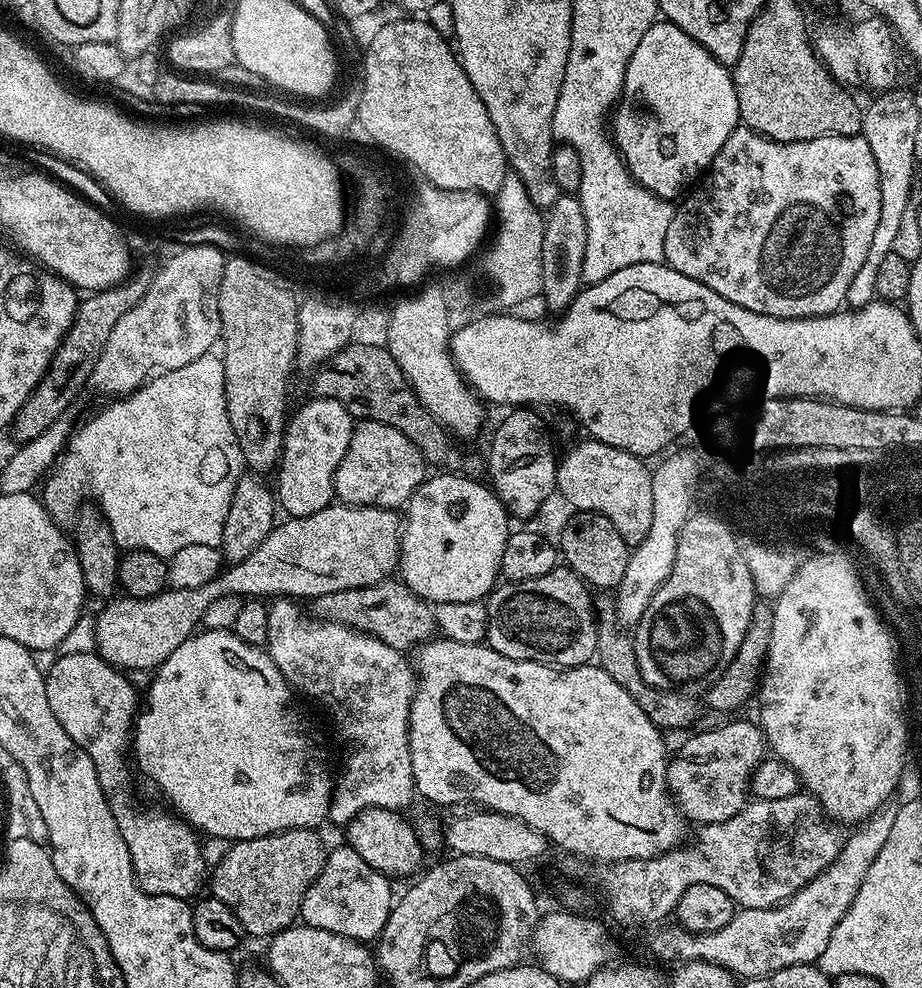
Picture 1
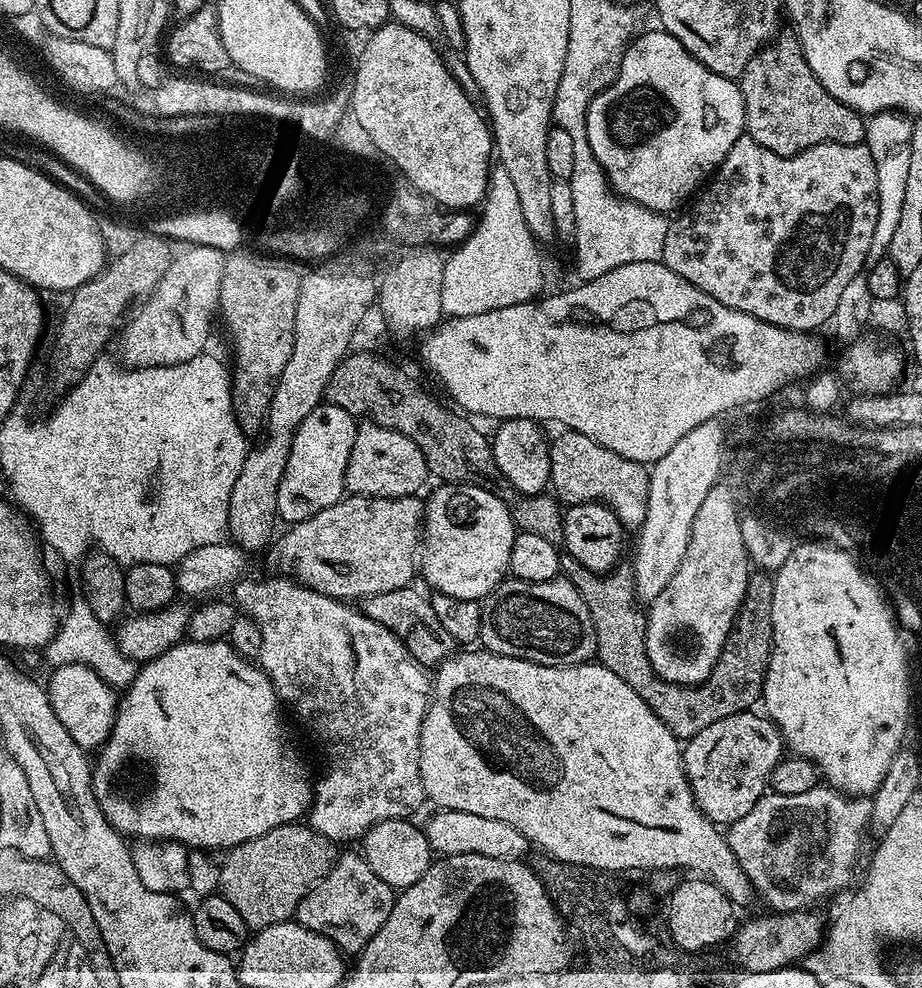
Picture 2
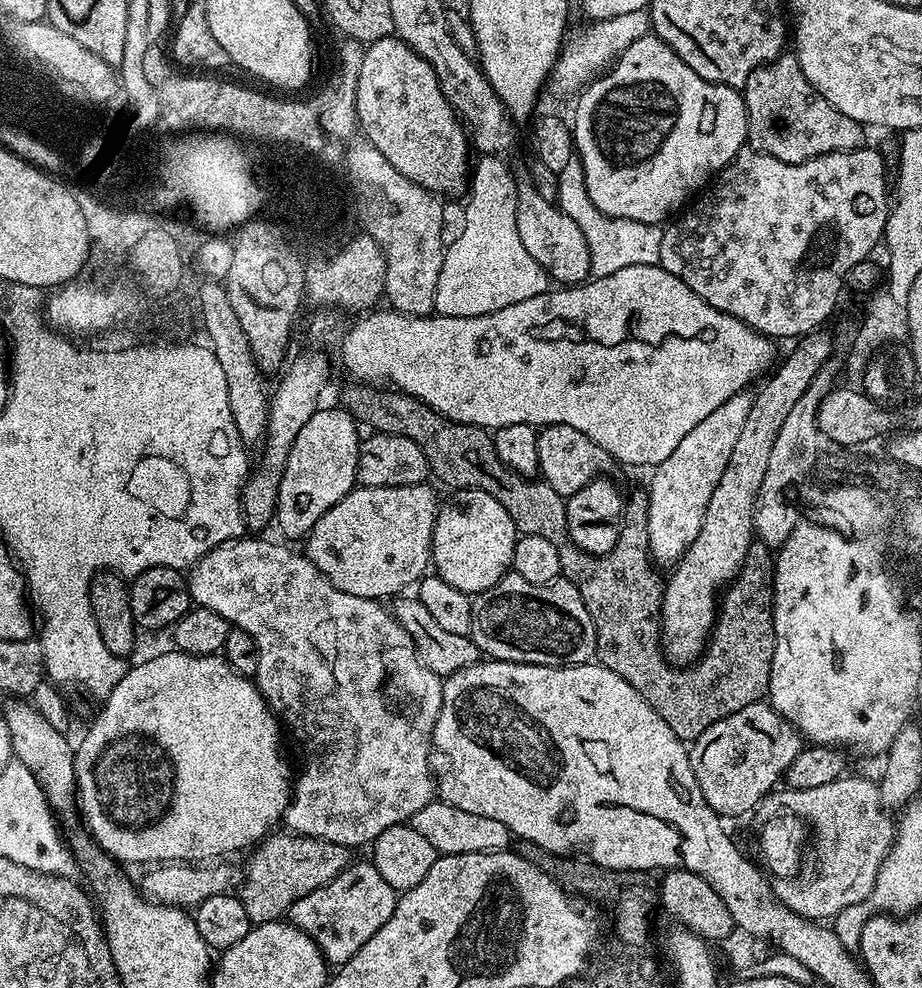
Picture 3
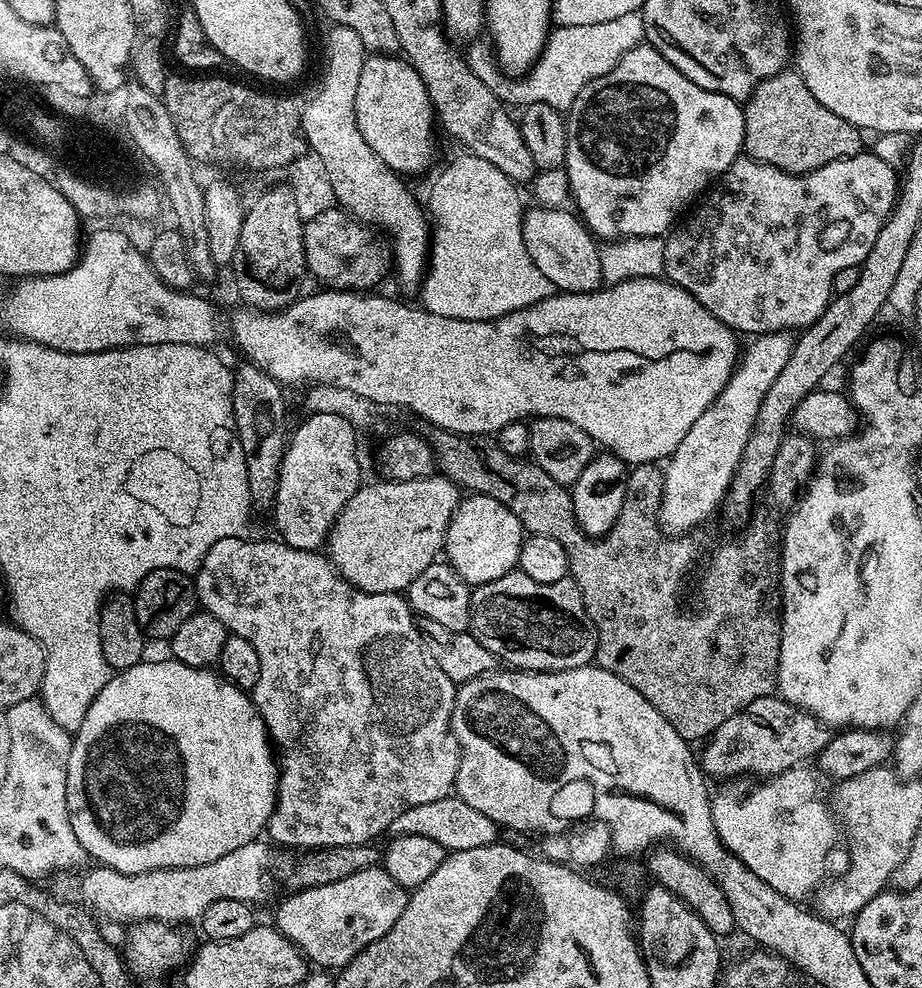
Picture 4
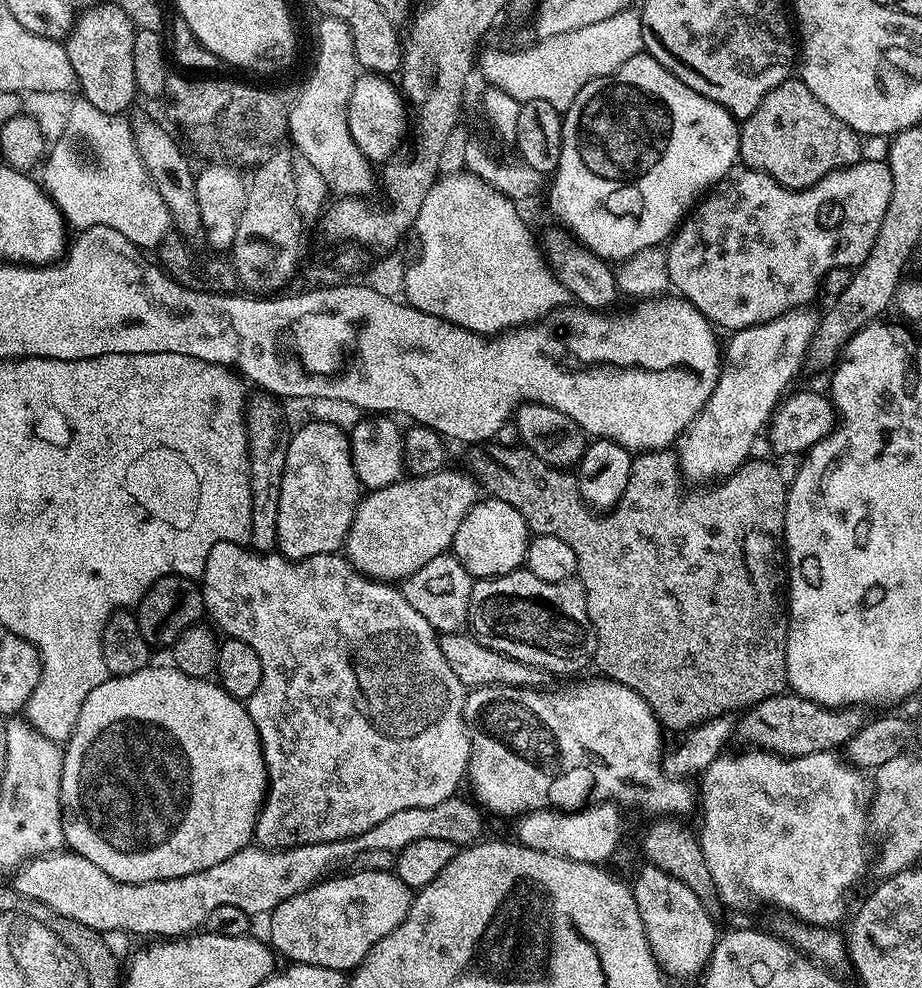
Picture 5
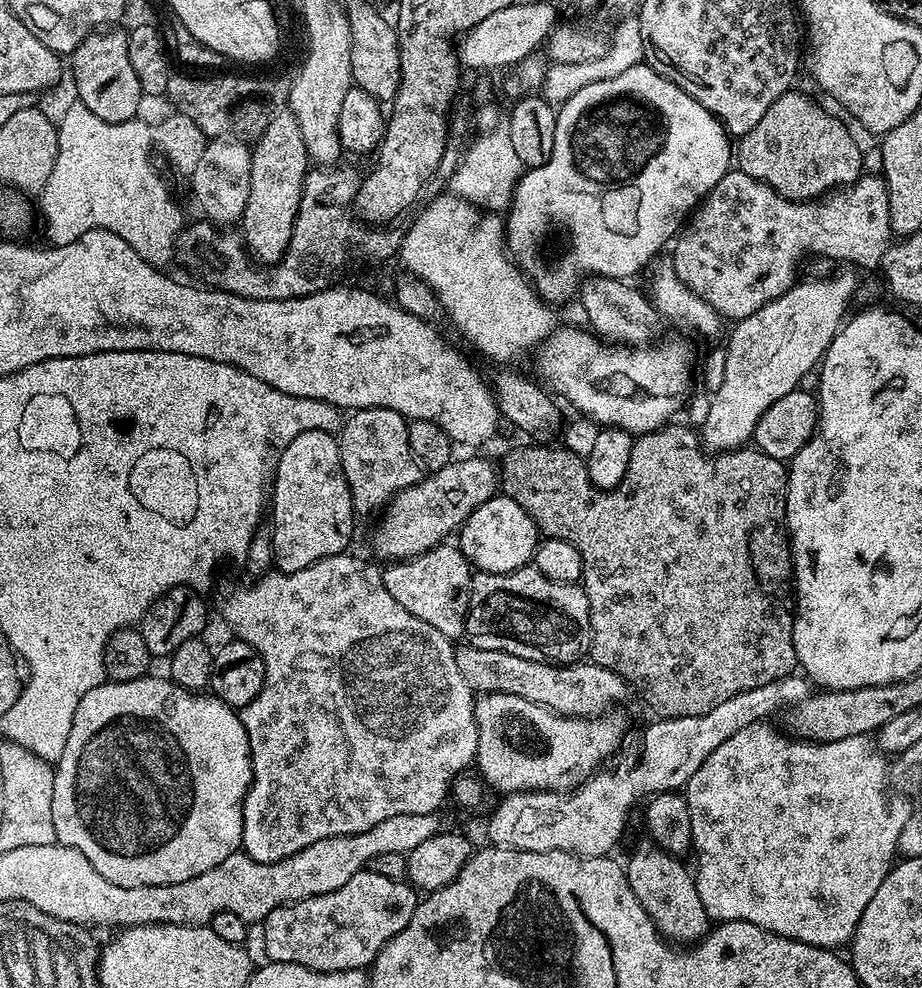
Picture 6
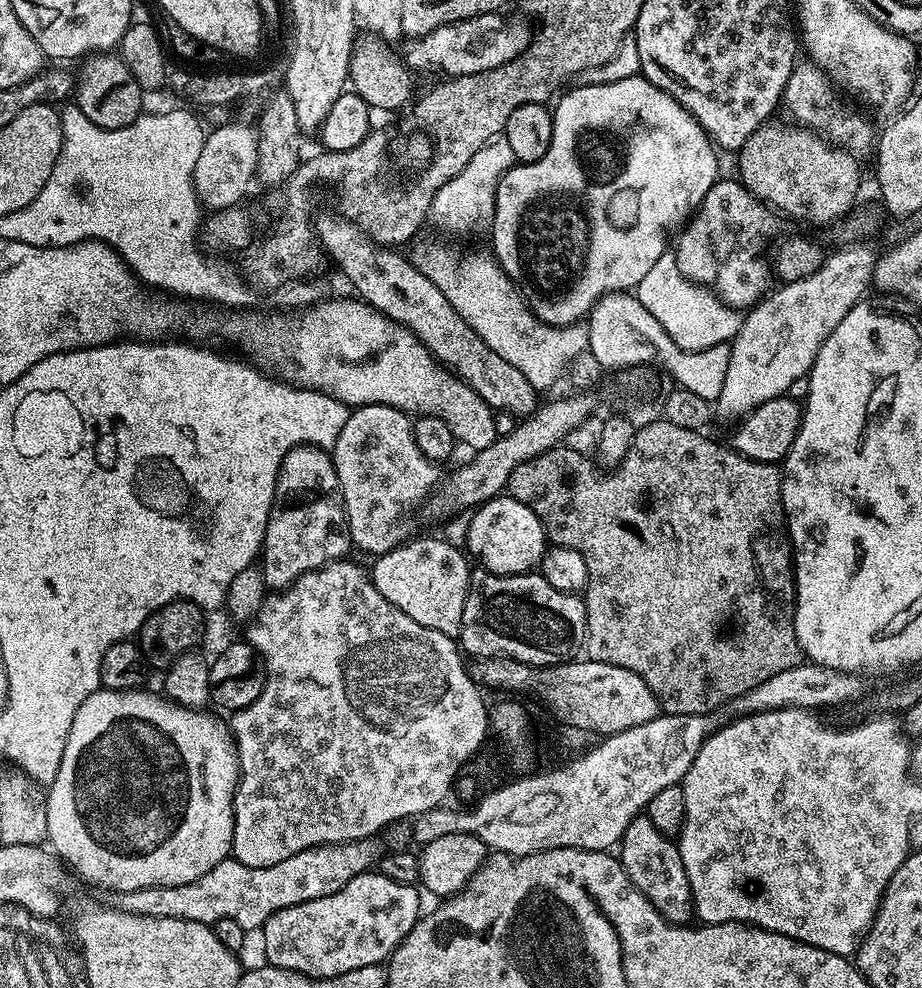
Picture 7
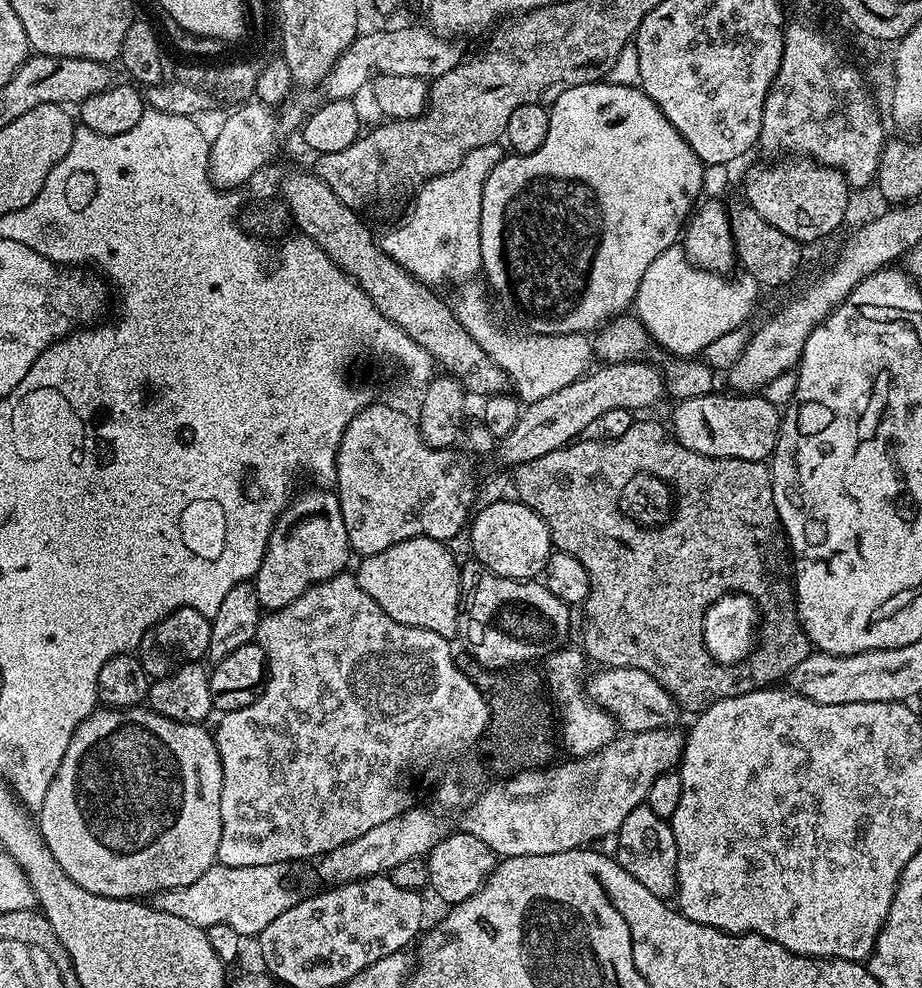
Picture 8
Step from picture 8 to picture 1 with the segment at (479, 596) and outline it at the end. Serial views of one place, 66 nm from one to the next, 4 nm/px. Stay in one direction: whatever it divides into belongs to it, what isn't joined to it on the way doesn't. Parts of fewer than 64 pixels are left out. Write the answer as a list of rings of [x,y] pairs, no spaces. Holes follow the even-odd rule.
[[[557,566],[542,578],[501,583],[486,600],[486,643],[506,658],[549,664],[551,668],[587,664],[598,652],[598,623],[592,613],[591,594],[589,585],[567,566]]]

